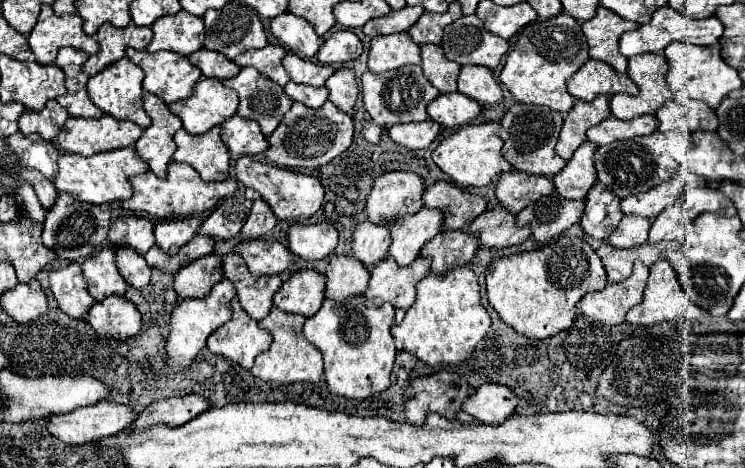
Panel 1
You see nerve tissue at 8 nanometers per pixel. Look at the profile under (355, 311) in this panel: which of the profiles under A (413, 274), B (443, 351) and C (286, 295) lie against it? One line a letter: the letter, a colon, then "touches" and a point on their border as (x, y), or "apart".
A: touches (380, 299)
B: touches (391, 333)
C: touches (318, 309)

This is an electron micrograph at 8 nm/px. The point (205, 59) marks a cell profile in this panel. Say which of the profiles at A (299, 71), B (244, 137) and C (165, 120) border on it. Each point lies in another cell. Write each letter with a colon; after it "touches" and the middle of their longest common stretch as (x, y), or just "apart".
A: apart
B: apart
C: apart

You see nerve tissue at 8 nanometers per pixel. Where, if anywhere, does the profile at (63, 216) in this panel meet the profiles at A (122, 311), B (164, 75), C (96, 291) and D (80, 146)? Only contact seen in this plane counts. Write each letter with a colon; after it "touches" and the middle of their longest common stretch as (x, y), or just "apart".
A: apart
B: apart
C: touches (87, 257)
D: apart

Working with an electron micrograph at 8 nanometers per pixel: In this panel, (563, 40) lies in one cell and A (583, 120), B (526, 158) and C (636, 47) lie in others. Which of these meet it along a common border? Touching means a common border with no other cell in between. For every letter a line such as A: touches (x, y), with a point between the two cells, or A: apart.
A: touches (570, 108)
B: touches (541, 106)
C: apart

